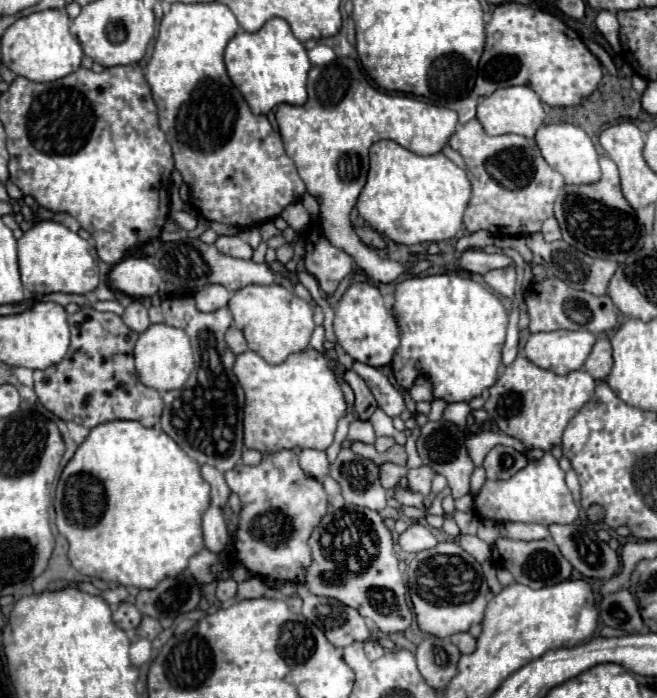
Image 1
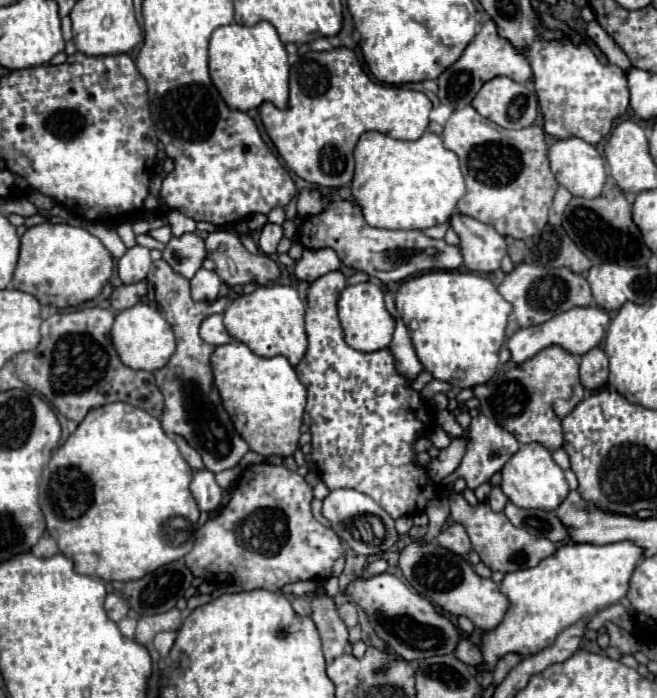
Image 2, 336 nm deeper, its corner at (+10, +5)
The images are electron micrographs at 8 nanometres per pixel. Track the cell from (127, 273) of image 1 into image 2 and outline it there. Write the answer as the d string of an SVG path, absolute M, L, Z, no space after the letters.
M132 247L126 251L122 259L118 259L118 273L124 283L138 283L142 281L150 271L150 251L146 247Z

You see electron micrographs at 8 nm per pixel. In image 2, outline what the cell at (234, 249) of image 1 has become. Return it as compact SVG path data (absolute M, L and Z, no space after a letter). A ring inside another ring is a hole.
M214 231L206 237L208 259L216 263L216 273L230 287L246 285L250 281L258 281L260 285L272 283L278 279L278 265L266 255L252 255L242 245L240 237L230 231ZM220 247L226 249L220 249Z

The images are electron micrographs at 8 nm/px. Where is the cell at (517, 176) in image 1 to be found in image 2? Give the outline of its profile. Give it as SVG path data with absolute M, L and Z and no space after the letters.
M472 105L452 113L442 133L444 147L454 151L466 181L466 195L458 201L456 213L492 225L500 235L530 239L548 223L548 209L558 181L548 167L546 135L538 125L520 131L504 131L484 121Z

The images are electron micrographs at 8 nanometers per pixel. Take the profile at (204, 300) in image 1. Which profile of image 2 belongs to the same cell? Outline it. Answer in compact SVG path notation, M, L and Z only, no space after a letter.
M204 267L190 279L194 301L214 301L220 289L220 277L216 271L206 271Z

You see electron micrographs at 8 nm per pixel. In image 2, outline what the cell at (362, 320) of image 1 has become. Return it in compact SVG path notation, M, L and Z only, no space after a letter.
M370 281L358 283L358 285L346 285L338 301L338 319L344 331L344 341L356 351L364 351L364 353L380 351L380 349L386 349L392 341L394 319L384 307L384 291L382 287Z

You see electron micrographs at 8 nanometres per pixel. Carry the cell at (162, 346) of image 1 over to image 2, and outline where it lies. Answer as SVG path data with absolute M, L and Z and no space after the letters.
M136 303L134 307L120 311L116 315L116 321L112 327L112 343L122 363L126 363L126 367L142 369L142 371L156 371L156 369L166 367L166 363L176 351L174 331L170 323L166 323L166 319L156 307L146 305L146 303Z

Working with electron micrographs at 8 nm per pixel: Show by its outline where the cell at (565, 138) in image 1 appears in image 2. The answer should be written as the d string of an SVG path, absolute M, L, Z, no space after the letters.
M568 137L568 139L556 139L550 147L548 147L548 161L550 161L550 169L556 177L556 181L566 187L574 197L586 197L586 199L594 199L600 195L602 185L606 181L606 169L604 169L604 159L602 155L596 151L594 145L578 139L578 137Z

